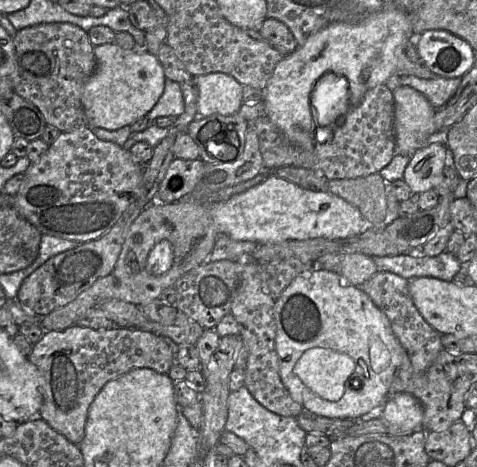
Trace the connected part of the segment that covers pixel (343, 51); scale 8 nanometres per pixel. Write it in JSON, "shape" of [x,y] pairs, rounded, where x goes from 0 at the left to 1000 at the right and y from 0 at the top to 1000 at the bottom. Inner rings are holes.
{"shape":[[[805,6],[799,21],[755,49],[704,49],[677,60],[579,139],[551,191],[556,244],[612,308],[654,321],[660,272],[652,199],[662,176],[686,156],[730,167],[732,229],[746,227],[771,193],[807,180],[822,163],[870,161],[874,137],[851,118],[851,101],[864,77],[855,30]]]}

